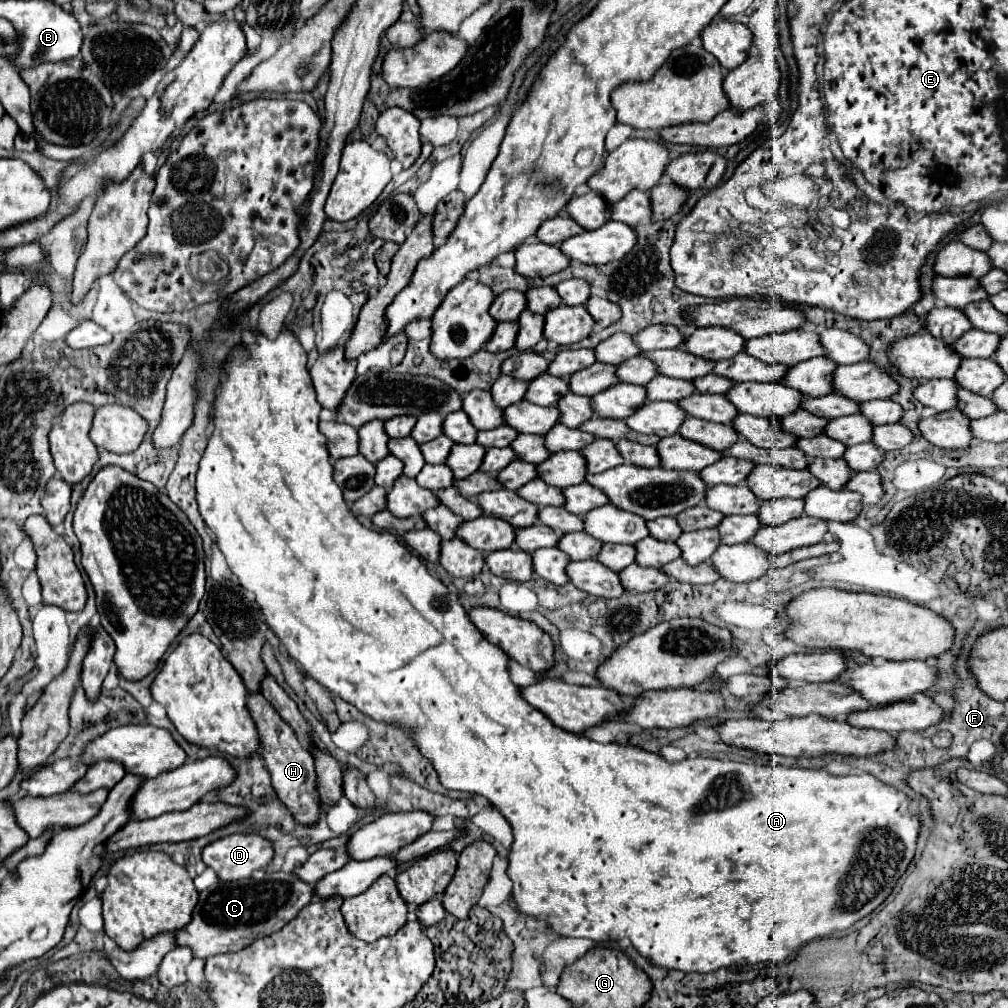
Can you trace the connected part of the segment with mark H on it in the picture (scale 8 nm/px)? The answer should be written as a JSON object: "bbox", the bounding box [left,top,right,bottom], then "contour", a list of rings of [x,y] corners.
{"bbox":[246,693,320,823],"contour":[[[260,693],[248,695],[246,707],[256,725],[256,731],[260,737],[260,753],[272,775],[274,791],[278,793],[280,801],[288,809],[292,809],[292,813],[296,815],[296,819],[300,819],[300,823],[312,823],[312,819],[316,819],[316,811],[320,811],[320,799],[316,795],[314,759],[310,751],[298,743],[292,727],[276,713],[276,709]]]}

